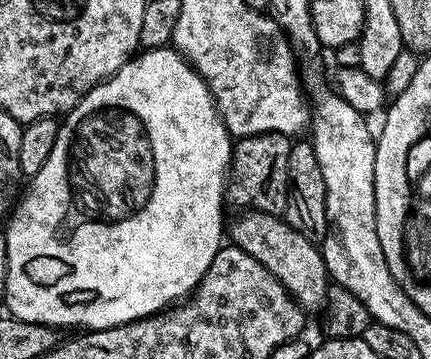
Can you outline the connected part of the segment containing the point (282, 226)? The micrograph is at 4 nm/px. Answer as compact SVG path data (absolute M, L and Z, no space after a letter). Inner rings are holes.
M245 210L240 217L228 225L228 237L237 249L246 251L264 267L295 298L297 304L307 312L321 310L328 294L330 278L325 266L323 252L313 241L295 231L281 216L273 213Z

